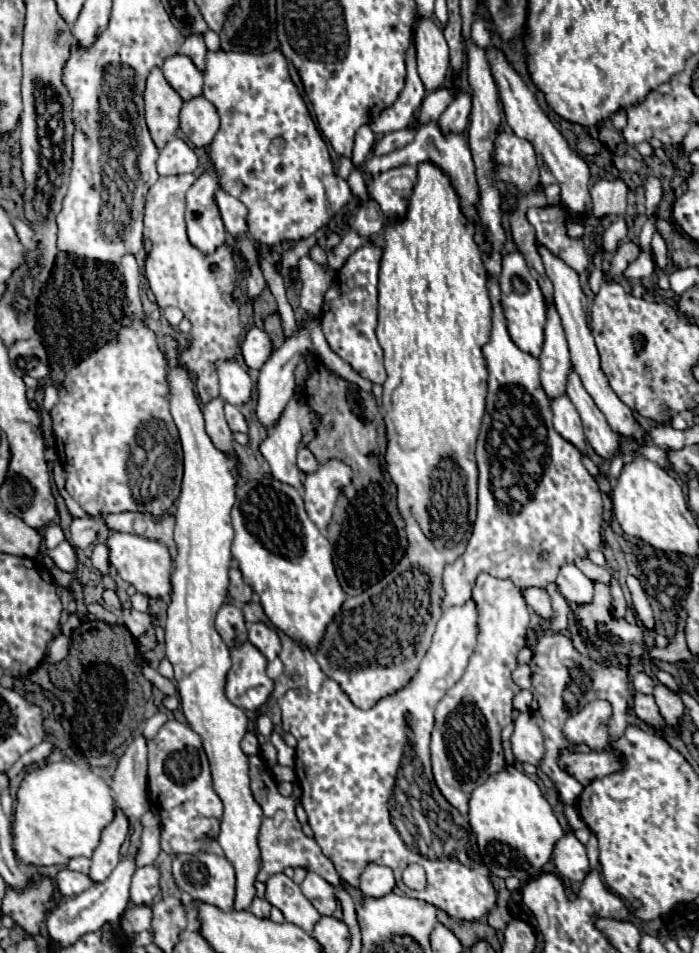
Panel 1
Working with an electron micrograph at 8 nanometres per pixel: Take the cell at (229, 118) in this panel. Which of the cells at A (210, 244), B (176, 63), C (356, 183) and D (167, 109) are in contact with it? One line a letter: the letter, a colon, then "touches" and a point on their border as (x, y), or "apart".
A: touches (219, 175)
B: touches (202, 82)
C: touches (350, 188)
D: apart

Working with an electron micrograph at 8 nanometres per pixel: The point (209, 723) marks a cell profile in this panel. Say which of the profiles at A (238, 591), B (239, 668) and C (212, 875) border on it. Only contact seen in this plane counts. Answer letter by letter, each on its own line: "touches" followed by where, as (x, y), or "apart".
A: touches (229, 583)
B: touches (225, 687)
C: touches (234, 875)

